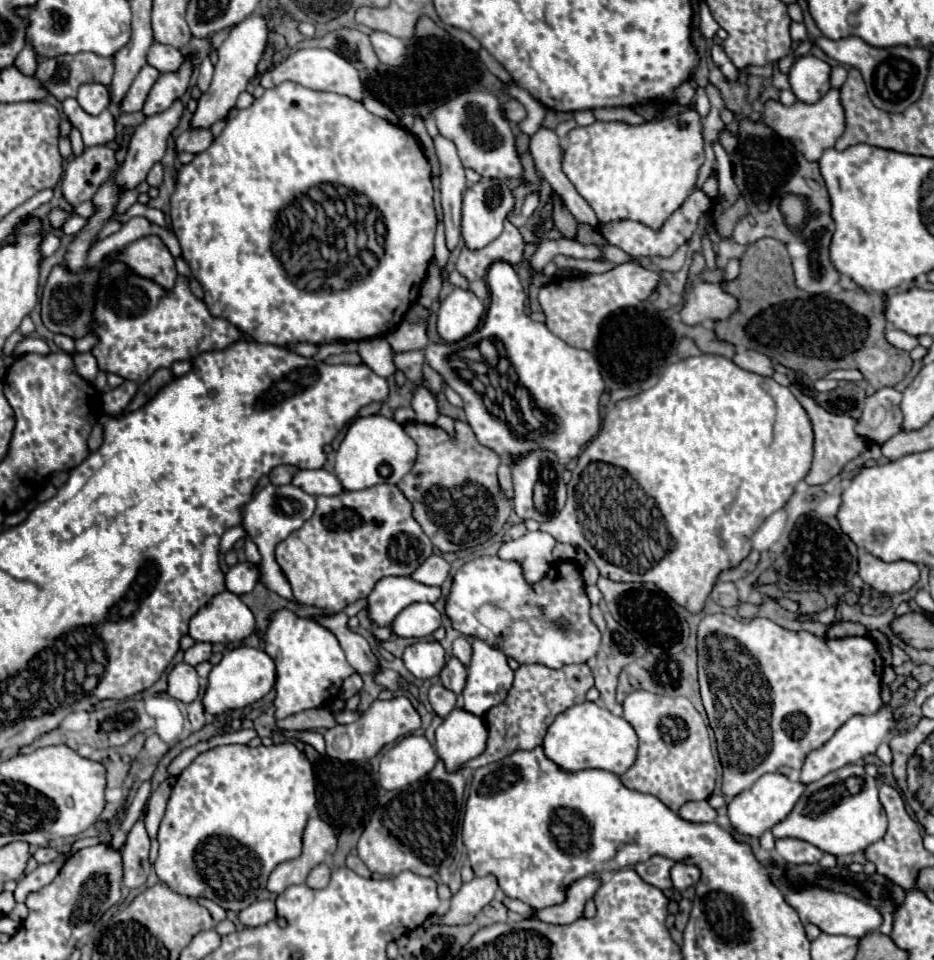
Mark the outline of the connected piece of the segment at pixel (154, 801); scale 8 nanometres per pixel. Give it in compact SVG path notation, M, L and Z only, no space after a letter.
M169 776L163 784L159 784L153 794L149 796L147 800L147 818L145 818L145 828L147 828L147 834L153 838L157 836L157 828L161 824L161 818L163 818L163 812L165 812L165 806L167 806L167 800L171 796L171 788L175 784L177 776Z

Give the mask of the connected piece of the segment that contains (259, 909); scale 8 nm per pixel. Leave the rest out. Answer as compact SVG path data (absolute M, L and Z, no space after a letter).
M263 900L263 902L255 902L247 908L243 908L243 912L239 912L239 922L243 926L263 926L269 920L275 918L275 902L273 900Z

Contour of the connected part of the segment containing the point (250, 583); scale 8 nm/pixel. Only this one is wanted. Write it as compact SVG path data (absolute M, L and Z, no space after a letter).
M249 560L235 564L225 576L227 590L233 594L251 592L253 586L257 584L257 580L259 580L259 568L257 568L257 564L249 562Z

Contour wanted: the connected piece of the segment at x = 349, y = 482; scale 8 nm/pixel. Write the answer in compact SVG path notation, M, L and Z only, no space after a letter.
M367 416L355 418L335 456L334 474L345 490L365 490L375 484L397 484L415 464L417 444L393 418Z

